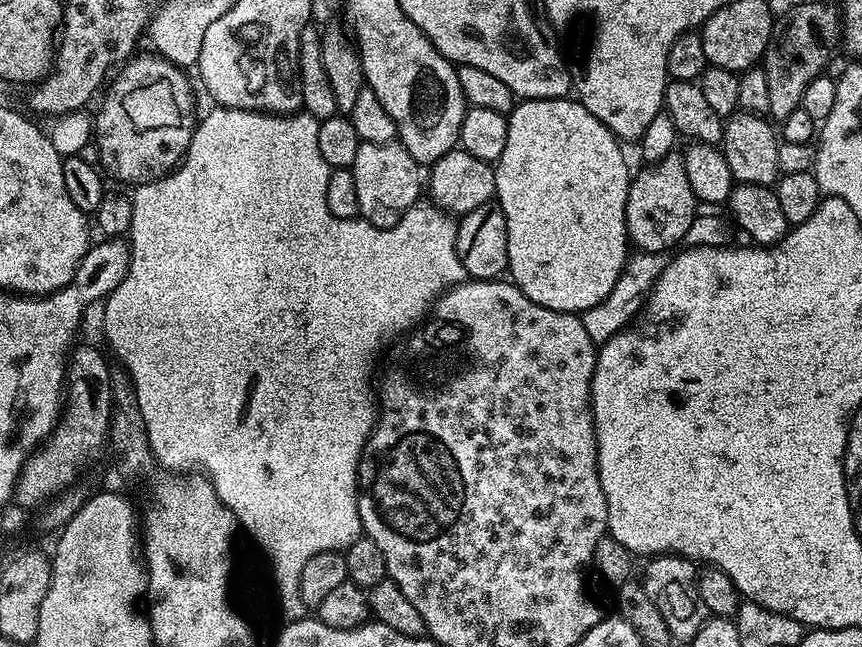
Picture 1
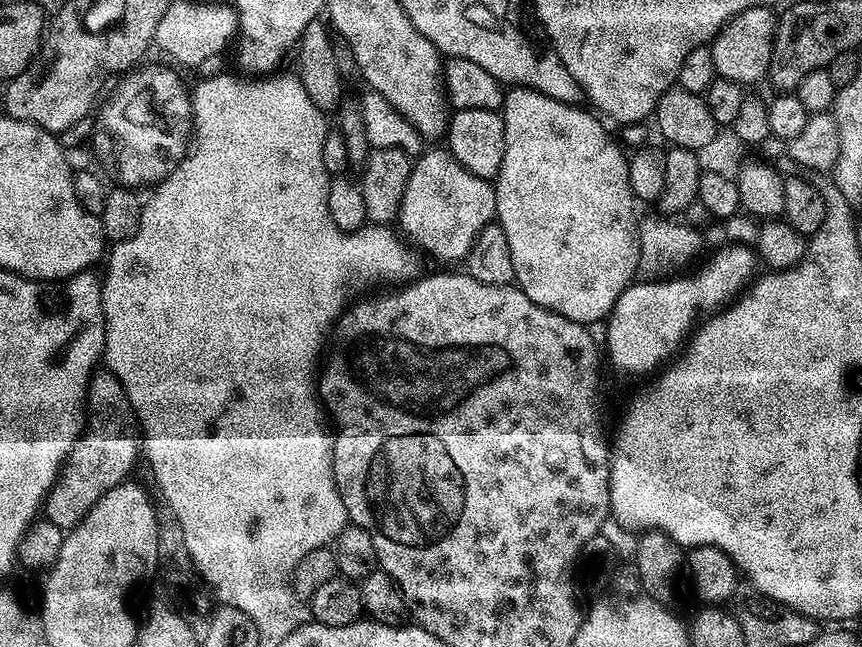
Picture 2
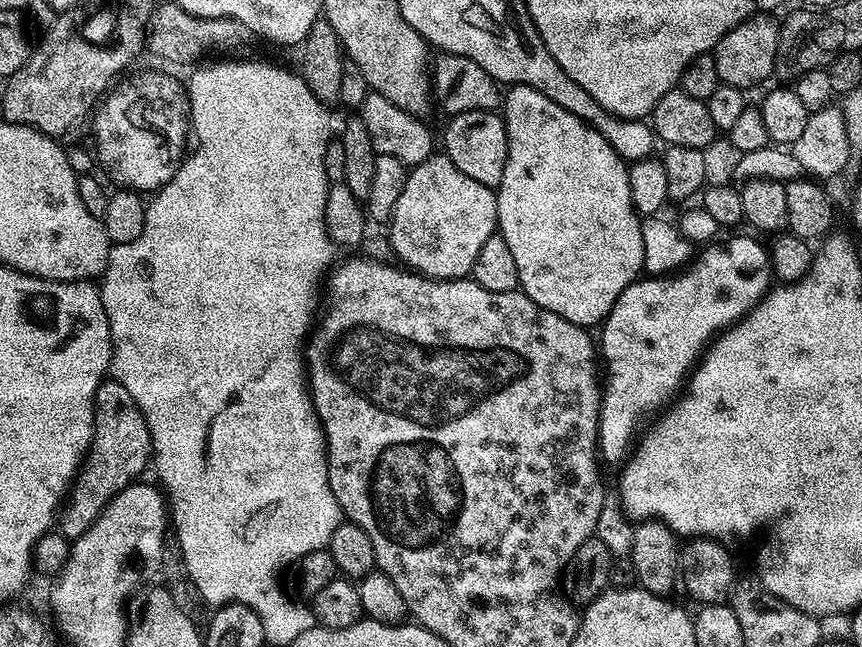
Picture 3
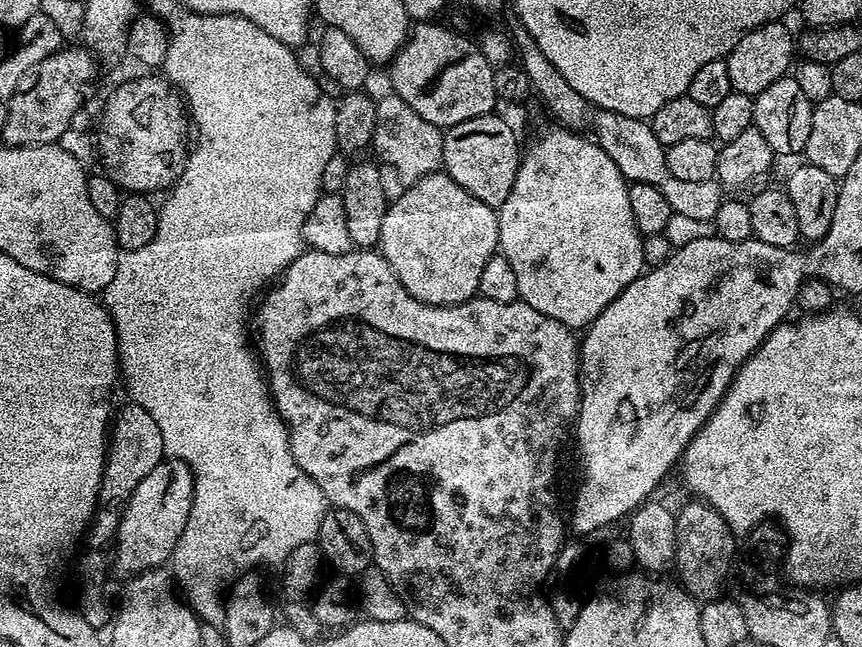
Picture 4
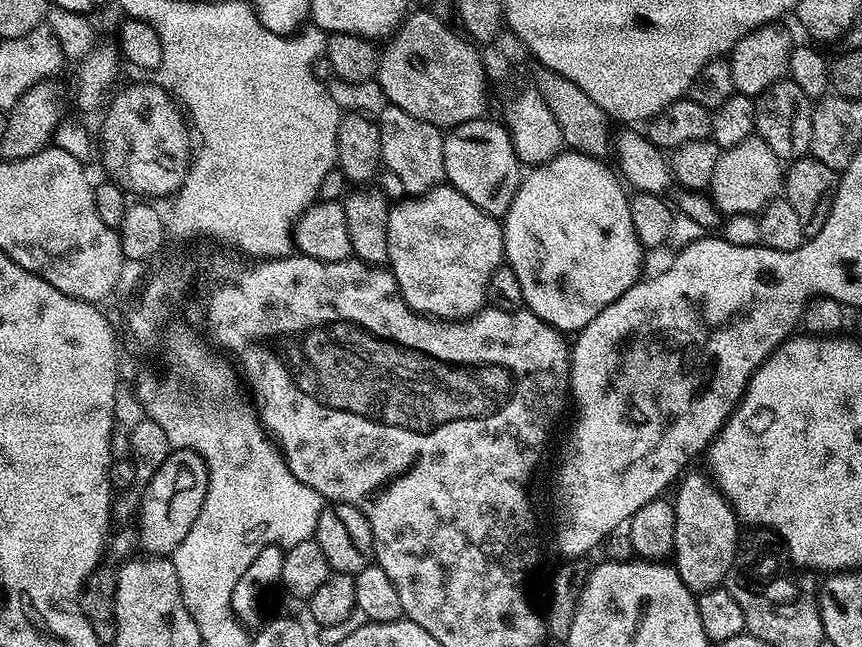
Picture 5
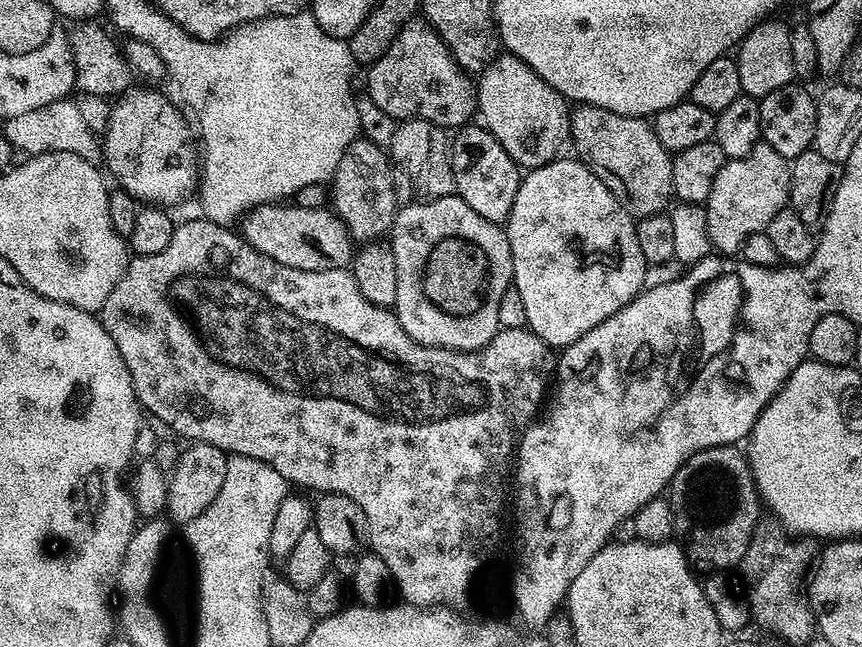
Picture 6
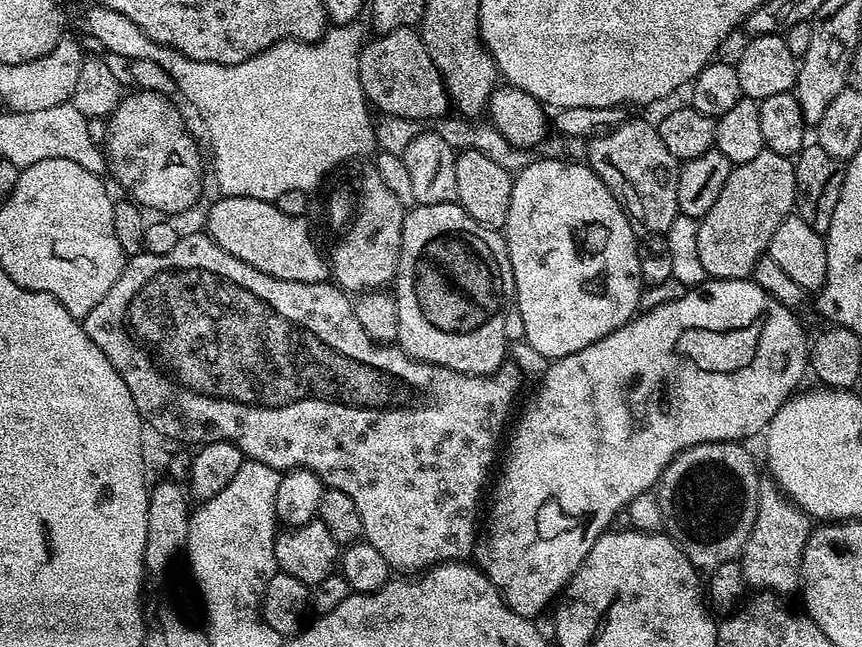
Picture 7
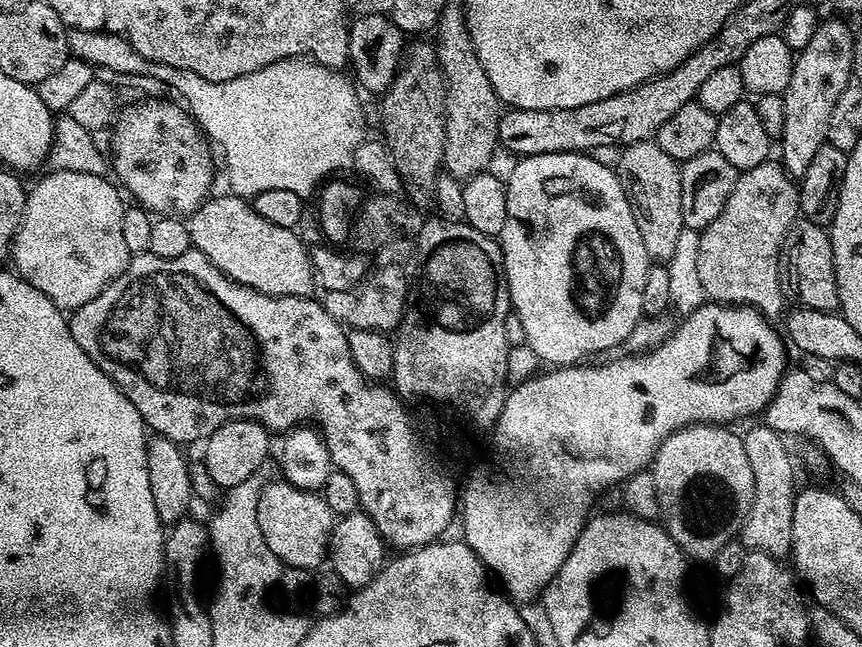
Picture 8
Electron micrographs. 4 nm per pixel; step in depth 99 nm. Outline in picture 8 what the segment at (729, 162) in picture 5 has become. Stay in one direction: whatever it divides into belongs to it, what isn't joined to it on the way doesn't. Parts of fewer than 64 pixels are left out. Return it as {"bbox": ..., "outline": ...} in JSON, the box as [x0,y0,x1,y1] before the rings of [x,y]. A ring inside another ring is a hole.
{"bbox":[698,158,799,318],"outline":[[[769,158],[763,164],[743,169],[737,175],[734,190],[730,190],[730,198],[726,198],[726,206],[722,206],[722,214],[718,214],[718,218],[714,218],[714,222],[703,228],[698,236],[698,278],[702,278],[705,297],[721,304],[756,308],[768,318],[780,311],[783,313],[784,292],[780,289],[780,280],[782,284],[784,235],[796,223],[799,210],[797,181],[789,176],[783,163]]]}

